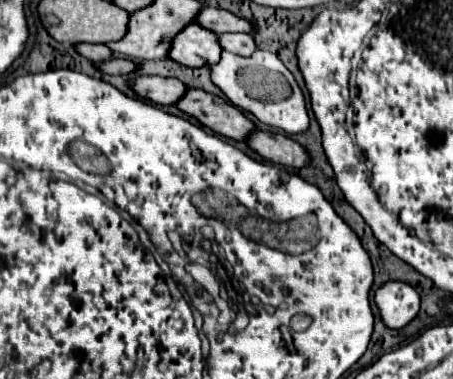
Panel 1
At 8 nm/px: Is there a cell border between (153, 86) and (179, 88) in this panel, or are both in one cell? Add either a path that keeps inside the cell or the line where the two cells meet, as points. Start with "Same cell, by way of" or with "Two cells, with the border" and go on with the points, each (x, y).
Same cell, by way of (166, 86)

